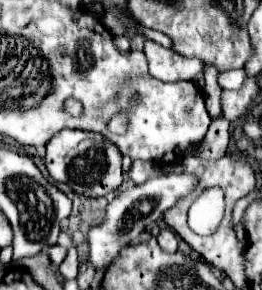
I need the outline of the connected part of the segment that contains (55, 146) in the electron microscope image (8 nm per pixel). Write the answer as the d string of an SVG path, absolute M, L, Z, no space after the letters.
M60 130L46 144L46 170L56 182L68 184L76 194L100 198L114 192L122 184L122 154L102 134Z

